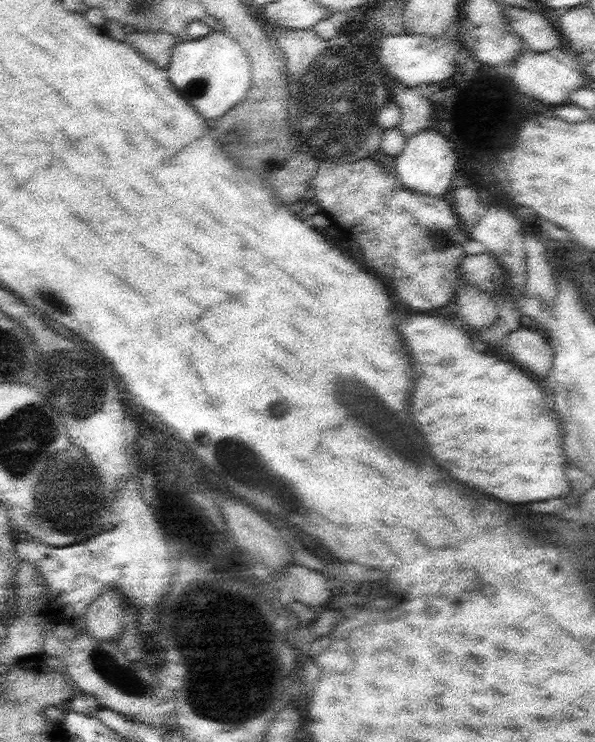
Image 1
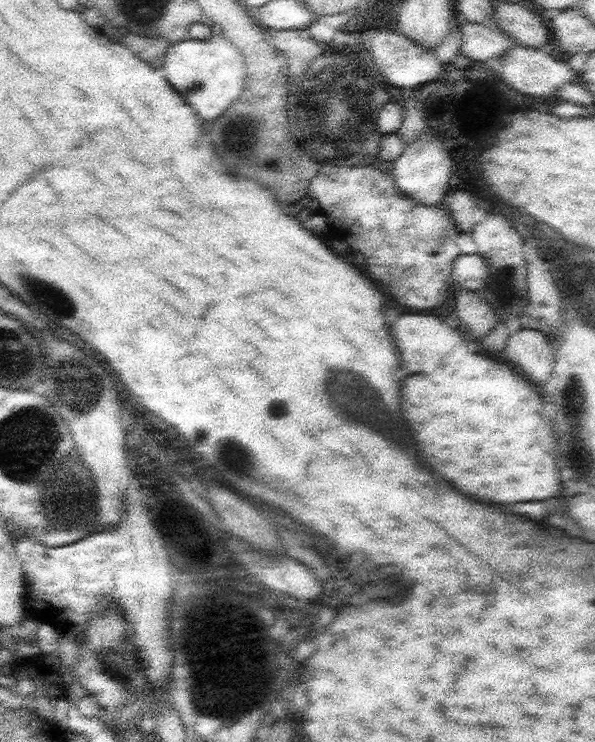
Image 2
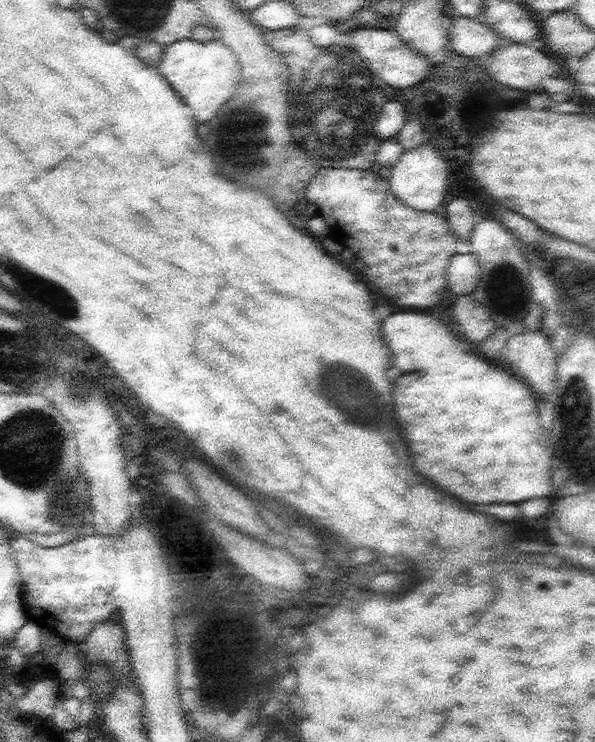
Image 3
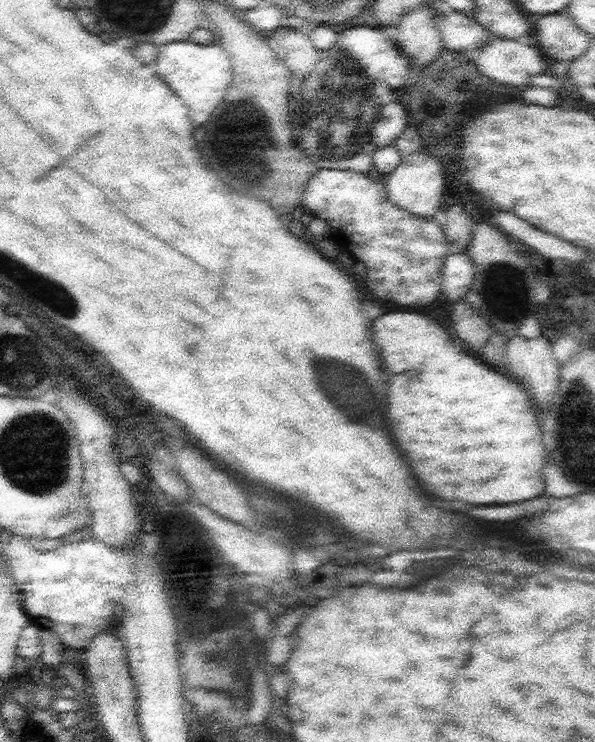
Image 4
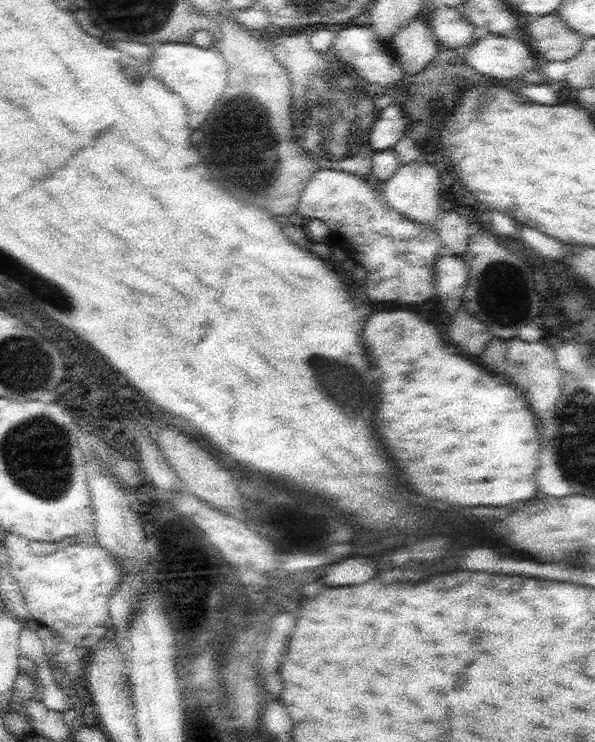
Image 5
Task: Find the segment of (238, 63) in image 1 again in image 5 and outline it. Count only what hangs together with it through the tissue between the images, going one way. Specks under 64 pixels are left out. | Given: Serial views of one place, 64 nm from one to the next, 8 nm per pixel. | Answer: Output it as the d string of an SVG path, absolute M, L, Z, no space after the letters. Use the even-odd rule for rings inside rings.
M191 42L189 44L163 44L153 50L151 56L151 72L157 80L161 80L187 108L189 126L195 130L203 124L207 114L215 108L217 100L227 88L229 76L225 60L219 52L219 44L215 42L211 48L197 48Z

